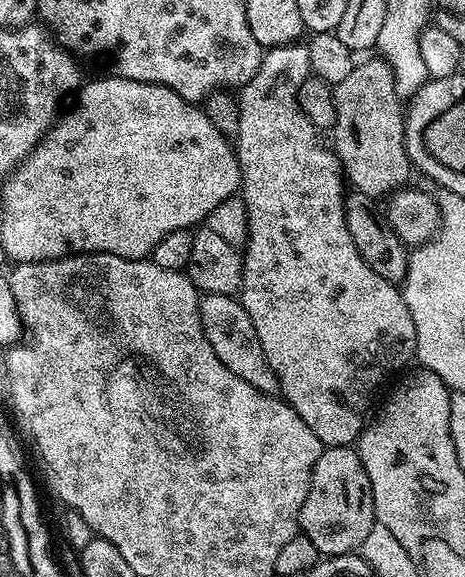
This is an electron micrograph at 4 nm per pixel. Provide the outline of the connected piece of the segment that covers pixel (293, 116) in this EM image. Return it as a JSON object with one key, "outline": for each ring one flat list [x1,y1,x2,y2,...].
{"outline":[[304,44,276,45,274,49,265,49,259,71,251,83,241,86,237,102,239,103,239,131,235,138,237,158,241,164,241,188,239,196,245,202,247,215,249,216,249,239,243,246,243,283,239,300,241,306,251,315,251,324,259,335,259,343,263,346,263,353,271,371,277,376,277,388,285,404,291,406,315,431,315,435,321,440,322,446,334,445,352,446,360,438,365,430,367,418,370,416,369,404,377,393,377,388,385,381,389,369,397,369,410,360,414,360,417,352,417,340,415,339,415,319,411,319,411,311,407,311,404,292,398,286,387,283,367,267,363,255,359,255,355,243,351,240,351,231,347,231,347,219,345,218,345,194,347,192,347,178,342,170,341,161,328,144,321,142,322,134,303,115,299,98,303,83,310,76,309,50]]}

